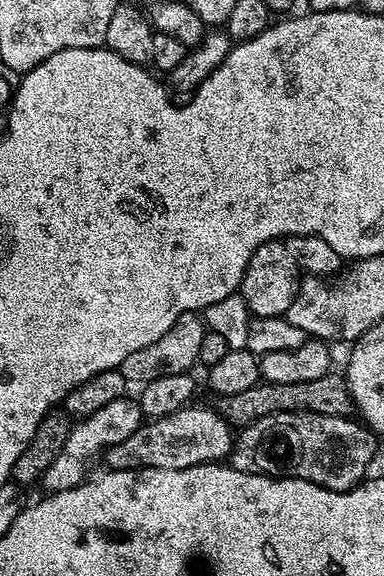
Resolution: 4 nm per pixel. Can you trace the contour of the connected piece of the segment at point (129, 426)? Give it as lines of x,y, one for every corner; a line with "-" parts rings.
124,397
109,401
109,405
101,405
101,409
97,409
93,413
82,416
78,420
79,423
70,428
67,432
67,440
59,454
56,455
53,465
49,465
49,469
43,474
41,487
44,492
65,491
79,486
88,478
87,462
94,457
95,454
106,452
108,447
117,445
121,441
125,441
125,437
129,437
143,426
145,416
140,409
138,402
134,398

